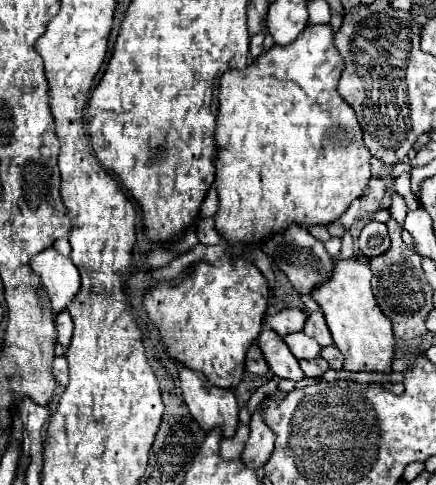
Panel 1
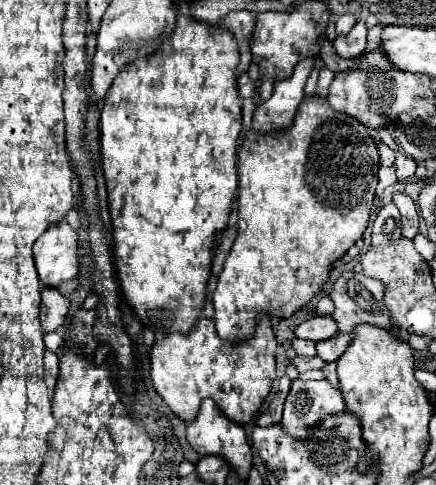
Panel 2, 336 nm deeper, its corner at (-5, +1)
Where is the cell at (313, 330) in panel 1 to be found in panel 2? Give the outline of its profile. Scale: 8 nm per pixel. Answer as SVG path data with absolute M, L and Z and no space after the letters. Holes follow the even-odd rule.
M339 332L333 338L327 338L325 342L317 344L317 356L325 362L335 362L345 352L349 342L351 342L351 334L341 334Z

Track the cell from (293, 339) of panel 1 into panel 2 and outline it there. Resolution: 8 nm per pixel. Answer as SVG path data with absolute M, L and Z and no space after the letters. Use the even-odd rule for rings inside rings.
M295 338L295 340L293 340L293 350L295 350L299 356L315 356L315 342Z

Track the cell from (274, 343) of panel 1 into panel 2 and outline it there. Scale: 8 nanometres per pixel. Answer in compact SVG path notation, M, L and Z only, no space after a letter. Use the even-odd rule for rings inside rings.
M295 380L285 400L281 424L291 436L305 438L305 430L321 422L327 414L345 410L339 388L325 380Z

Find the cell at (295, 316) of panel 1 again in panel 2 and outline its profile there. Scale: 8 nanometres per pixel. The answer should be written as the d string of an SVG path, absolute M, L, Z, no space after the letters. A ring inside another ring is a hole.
M313 316L303 320L297 328L295 328L295 336L297 338L307 338L313 342L319 340L327 340L331 336L335 336L339 332L335 320L331 316Z

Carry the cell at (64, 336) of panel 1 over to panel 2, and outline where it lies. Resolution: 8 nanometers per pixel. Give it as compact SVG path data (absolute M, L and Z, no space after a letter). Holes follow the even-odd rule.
M43 288L39 315L42 330L53 332L55 328L62 326L67 319L70 304L70 300L63 296L57 288Z

